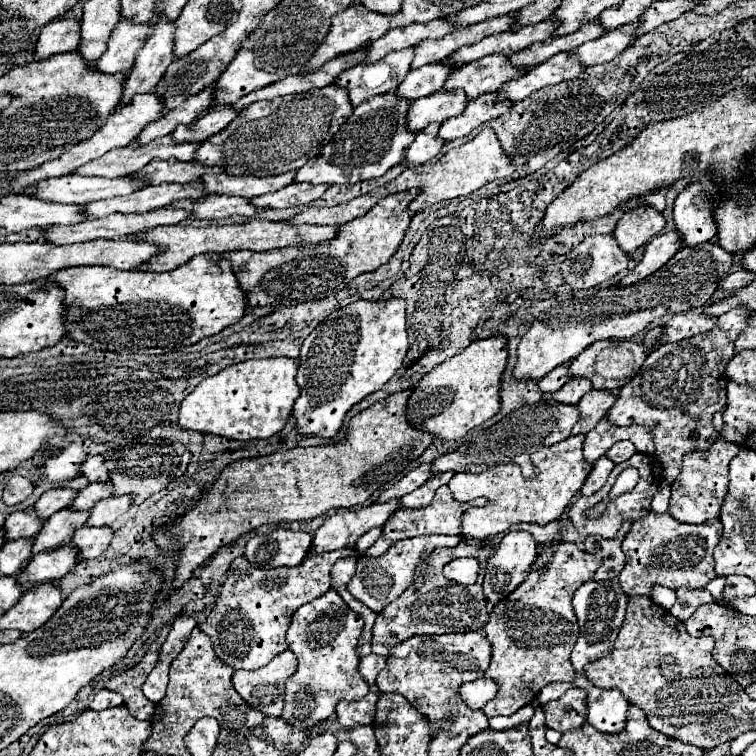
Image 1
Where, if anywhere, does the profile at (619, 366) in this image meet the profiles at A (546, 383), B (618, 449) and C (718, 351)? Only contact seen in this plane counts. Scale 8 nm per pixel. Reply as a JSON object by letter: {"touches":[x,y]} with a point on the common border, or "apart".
{"A":{"touches":[569,368]},"B":"apart","C":{"touches":[638,371]}}

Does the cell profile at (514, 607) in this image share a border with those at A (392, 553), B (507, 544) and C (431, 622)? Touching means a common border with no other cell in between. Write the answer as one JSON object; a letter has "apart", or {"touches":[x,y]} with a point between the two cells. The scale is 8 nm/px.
{"A":"apart","B":{"touches":[520,583]},"C":{"touches":[488,617]}}

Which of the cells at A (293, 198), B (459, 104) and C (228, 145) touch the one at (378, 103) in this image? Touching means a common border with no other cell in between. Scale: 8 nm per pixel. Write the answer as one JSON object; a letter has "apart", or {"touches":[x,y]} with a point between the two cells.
{"A":{"touches":[312,182]},"B":{"touches":[406,119]},"C":{"touches":[328,141]}}

